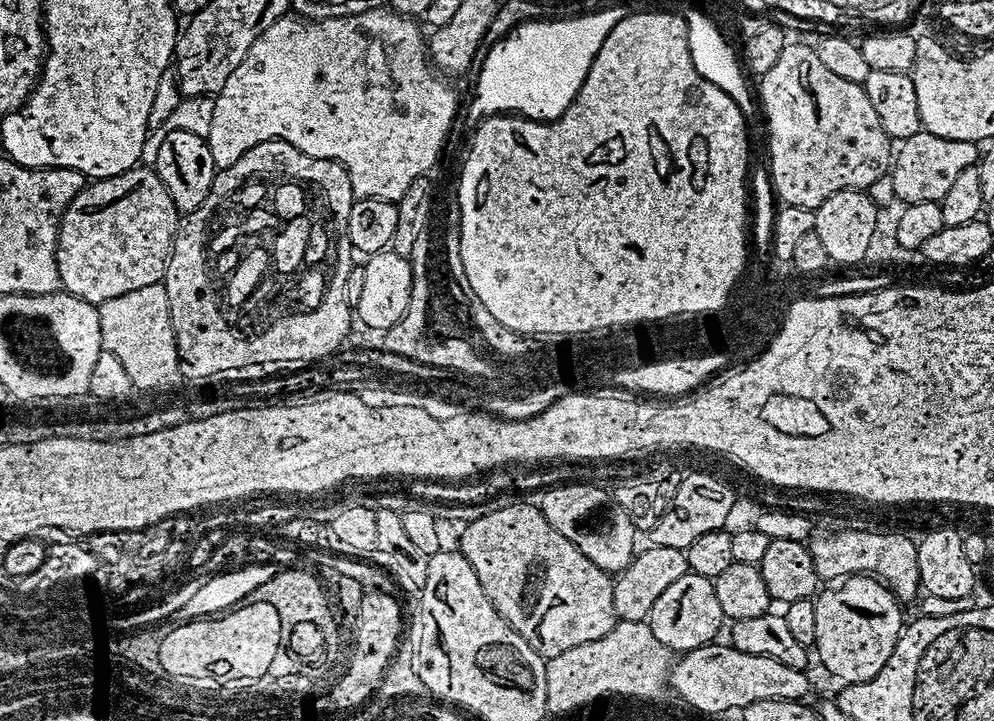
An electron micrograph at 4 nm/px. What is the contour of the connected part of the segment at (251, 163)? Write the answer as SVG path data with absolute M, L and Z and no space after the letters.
M267 140L250 150L239 153L233 160L236 161L229 168L221 167L217 171L212 189L208 191L212 196L212 204L216 204L216 196L224 196L224 192L228 192L228 188L236 188L236 184L240 184L240 180L244 180L244 176L248 176L248 172L284 172L290 174L290 178L304 176L304 180L316 180L316 184L324 184L324 188L328 188L328 196L332 196L332 208L336 208L336 216L340 216L340 228L346 228L354 197L348 170L336 160L313 158L310 154L300 152L285 140Z

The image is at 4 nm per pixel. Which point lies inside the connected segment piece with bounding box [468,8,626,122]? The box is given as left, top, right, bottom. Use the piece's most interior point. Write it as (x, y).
(537, 70)

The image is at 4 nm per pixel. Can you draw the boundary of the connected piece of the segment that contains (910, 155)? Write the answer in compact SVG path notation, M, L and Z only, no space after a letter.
M923 130L910 138L899 141L894 159L890 164L890 175L894 182L894 194L897 201L905 205L918 202L939 201L950 190L962 170L973 167L978 160L978 148L973 141L942 138Z

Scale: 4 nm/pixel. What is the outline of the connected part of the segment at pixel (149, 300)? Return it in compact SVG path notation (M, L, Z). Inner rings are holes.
M163 283L130 290L118 298L99 305L103 351L112 352L125 367L133 385L140 388L160 388L178 380L180 361L176 354L176 335L172 329L170 306Z

